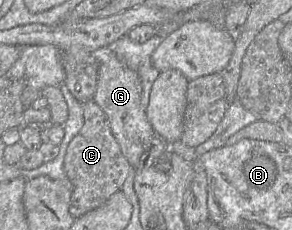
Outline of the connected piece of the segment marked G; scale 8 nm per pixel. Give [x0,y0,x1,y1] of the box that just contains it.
[92,48,156,169]

